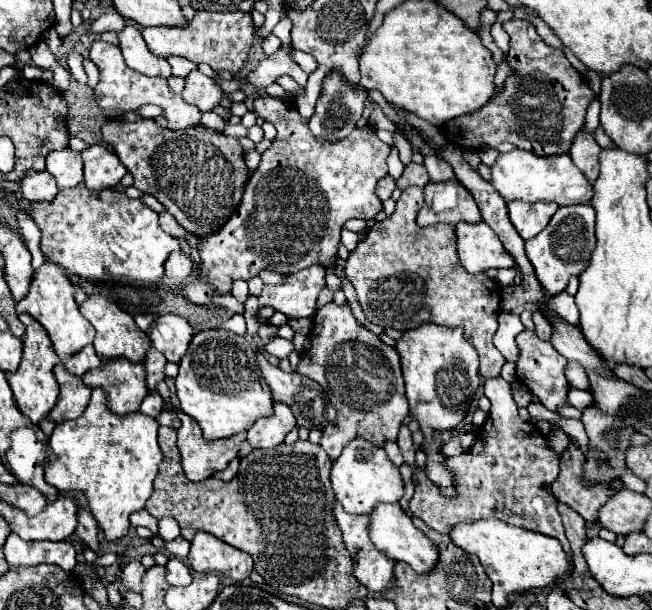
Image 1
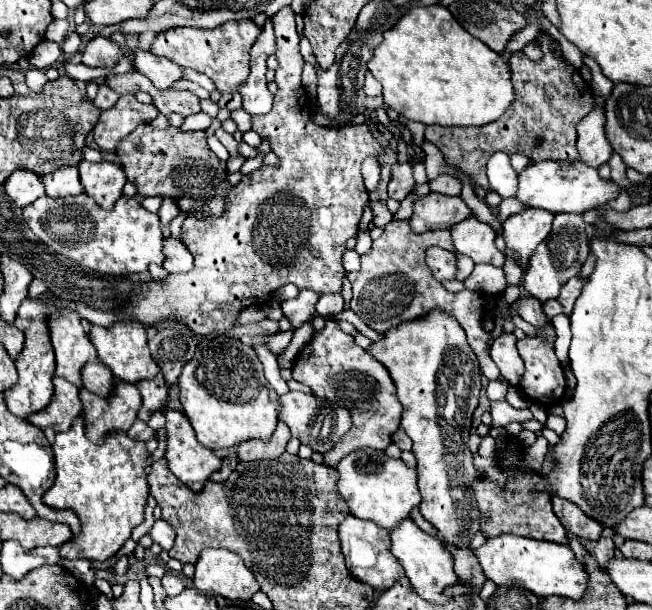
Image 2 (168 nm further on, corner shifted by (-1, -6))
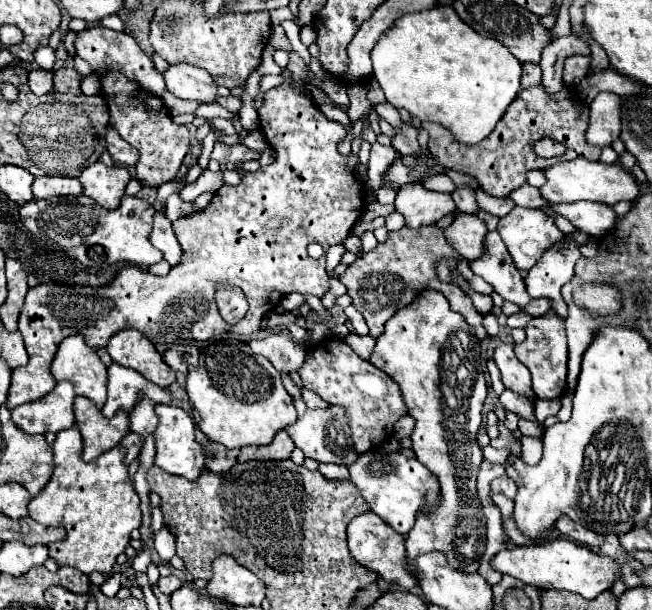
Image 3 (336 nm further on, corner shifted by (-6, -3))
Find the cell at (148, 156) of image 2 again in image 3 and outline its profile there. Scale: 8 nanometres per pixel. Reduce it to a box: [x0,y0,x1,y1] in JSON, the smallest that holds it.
[101,73,191,187]

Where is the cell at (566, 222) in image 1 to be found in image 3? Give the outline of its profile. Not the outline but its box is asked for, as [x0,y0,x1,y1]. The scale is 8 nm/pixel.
[525,235,581,318]

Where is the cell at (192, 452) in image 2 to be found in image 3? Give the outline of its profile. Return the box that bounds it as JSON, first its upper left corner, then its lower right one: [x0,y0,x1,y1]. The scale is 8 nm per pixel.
[155,405,205,481]

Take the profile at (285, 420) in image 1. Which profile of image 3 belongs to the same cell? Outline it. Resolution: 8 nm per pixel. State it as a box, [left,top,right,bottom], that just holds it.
[237,429,295,463]

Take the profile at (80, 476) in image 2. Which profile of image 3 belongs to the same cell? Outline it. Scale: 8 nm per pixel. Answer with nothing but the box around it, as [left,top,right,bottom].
[29,425,141,575]

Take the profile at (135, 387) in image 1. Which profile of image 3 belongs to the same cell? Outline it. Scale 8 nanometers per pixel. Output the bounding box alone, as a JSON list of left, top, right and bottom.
[75,397,129,461]

